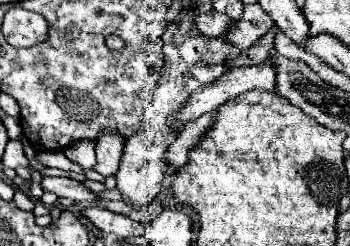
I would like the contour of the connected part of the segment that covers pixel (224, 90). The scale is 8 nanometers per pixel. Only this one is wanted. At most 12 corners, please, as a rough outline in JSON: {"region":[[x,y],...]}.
{"region":[[270,61],[228,69],[192,93],[168,125],[178,127],[250,89],[276,89]]}

